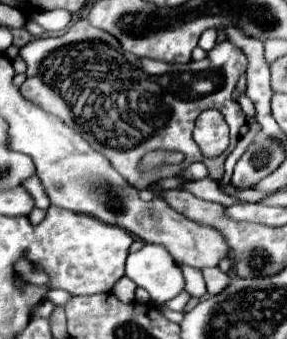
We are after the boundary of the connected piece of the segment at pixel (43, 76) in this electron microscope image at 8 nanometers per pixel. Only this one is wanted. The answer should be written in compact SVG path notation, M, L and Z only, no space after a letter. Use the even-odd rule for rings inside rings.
M78 19L62 37L26 43L20 49L20 57L28 65L26 81L20 87L22 97L84 135L132 187L144 189L152 185L154 179L174 177L180 171L182 165L162 165L142 171L142 157L158 149L182 153L186 167L194 161L202 161L208 167L208 175L216 181L224 177L224 161L232 153L240 125L244 125L246 119L240 105L232 99L240 75L246 73L246 55L232 41L224 39L216 43L204 61L170 65L126 53L110 33L92 27L88 19ZM206 109L222 111L231 139L222 155L208 161L192 141L194 121Z

